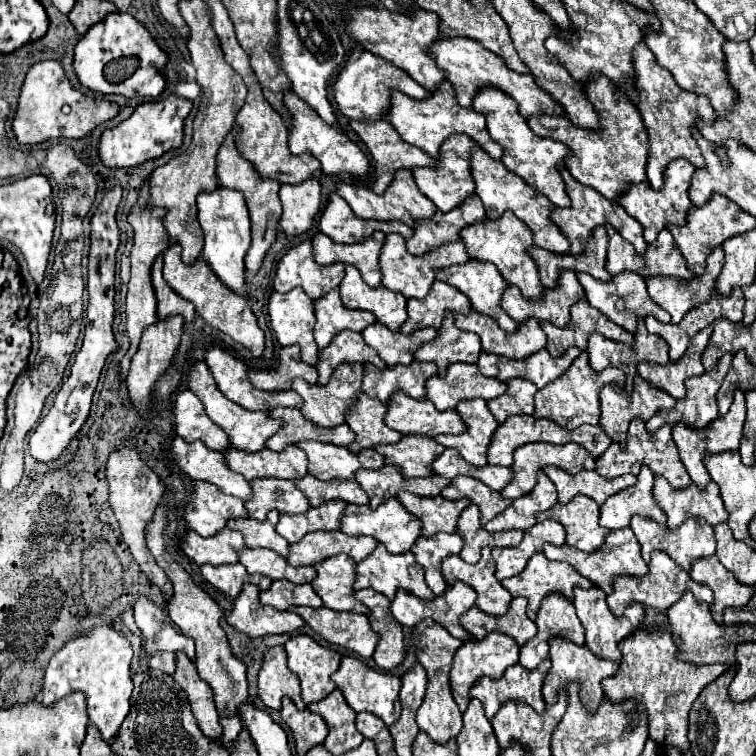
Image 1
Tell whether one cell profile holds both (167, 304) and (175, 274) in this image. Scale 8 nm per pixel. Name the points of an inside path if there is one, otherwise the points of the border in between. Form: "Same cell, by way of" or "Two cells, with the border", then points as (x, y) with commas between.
Two cells, with the border (163, 254), (163, 277), (171, 286), (171, 289), (175, 290), (175, 293), (192, 302), (195, 306), (195, 313)

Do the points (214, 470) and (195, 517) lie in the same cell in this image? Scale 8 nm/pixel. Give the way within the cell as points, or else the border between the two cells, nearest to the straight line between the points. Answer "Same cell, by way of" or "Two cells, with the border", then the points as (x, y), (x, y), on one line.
Two cells, with the border (193, 481), (203, 480), (210, 482), (210, 484), (217, 486), (224, 494), (235, 496), (245, 501)

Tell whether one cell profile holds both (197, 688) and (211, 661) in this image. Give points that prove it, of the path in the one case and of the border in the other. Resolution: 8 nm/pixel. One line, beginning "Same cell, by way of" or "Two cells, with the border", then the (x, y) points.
Two cells, with the border (194, 661), (200, 678), (202, 678), (204, 682), (207, 682), (212, 687), (215, 705), (217, 711), (219, 712), (218, 716), (220, 719)

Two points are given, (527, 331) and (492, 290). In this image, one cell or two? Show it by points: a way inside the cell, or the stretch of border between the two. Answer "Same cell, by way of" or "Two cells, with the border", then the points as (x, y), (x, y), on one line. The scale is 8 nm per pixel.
Two cells, with the border (471, 309), (494, 318), (502, 327), (502, 330), (505, 330), (507, 333), (514, 333), (518, 329), (519, 323)

